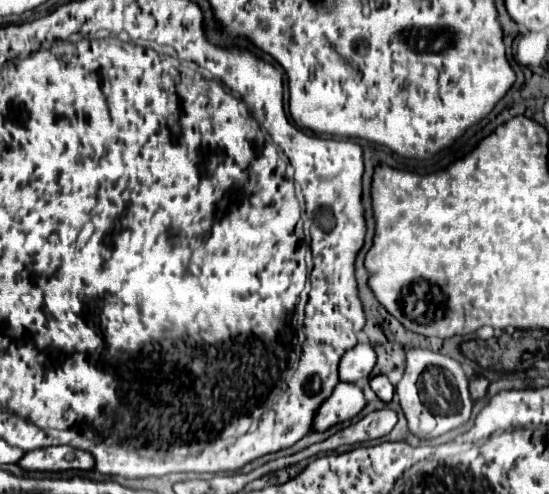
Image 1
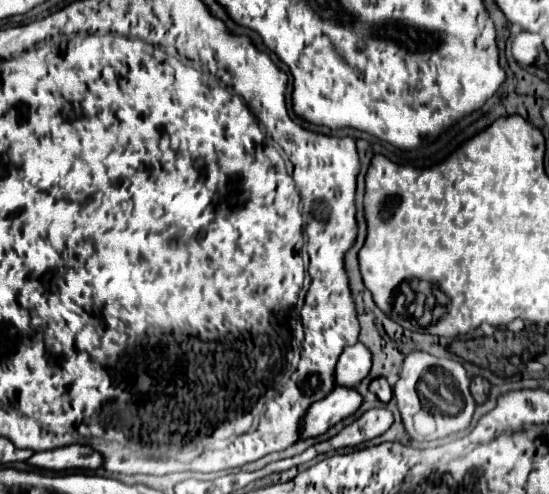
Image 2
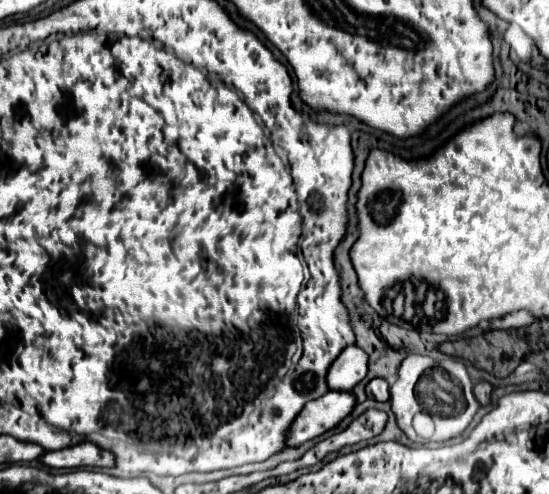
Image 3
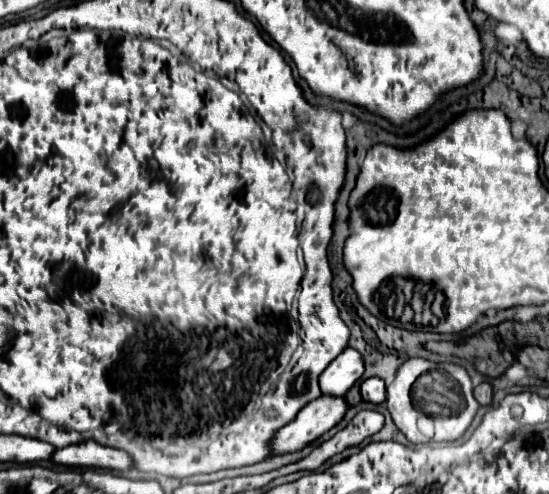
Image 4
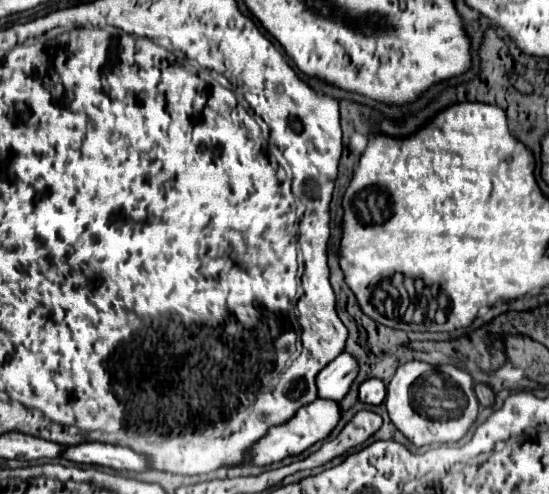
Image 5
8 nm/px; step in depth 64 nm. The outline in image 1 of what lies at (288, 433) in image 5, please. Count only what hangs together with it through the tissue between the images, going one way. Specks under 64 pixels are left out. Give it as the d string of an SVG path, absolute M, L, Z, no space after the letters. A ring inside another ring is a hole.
M340 382L334 388L332 396L320 406L320 412L316 414L316 432L324 432L338 422L352 420L362 412L364 406L366 398L362 388L356 384Z

